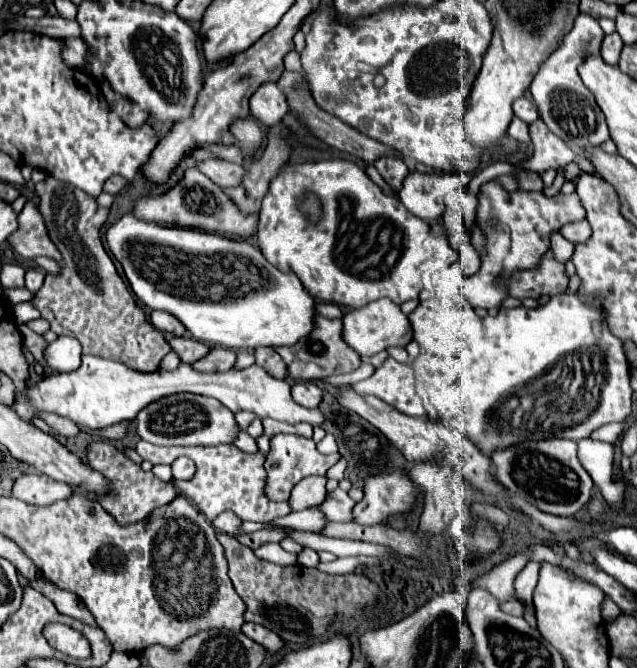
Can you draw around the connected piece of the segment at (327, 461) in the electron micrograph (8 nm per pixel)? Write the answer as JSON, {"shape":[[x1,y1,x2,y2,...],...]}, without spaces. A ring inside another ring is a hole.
{"shape":[[276,434,276,436,272,436,270,452,266,454,266,462,264,462,264,468,268,472,264,494,266,494,266,498,272,498,274,502,288,500,290,498,290,490,292,490,292,486,296,482,300,482,304,476,310,476,310,474,326,476,326,470,332,464,336,464,338,460,340,460,338,452,320,454,316,450,316,444,314,444,312,438,304,438,304,436,298,436,298,434]]}

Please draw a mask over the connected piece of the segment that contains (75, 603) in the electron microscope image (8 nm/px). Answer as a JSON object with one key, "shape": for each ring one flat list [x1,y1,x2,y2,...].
{"shape":[[38,578,30,586,34,590,38,590,38,592,42,592,48,600,52,600,52,604,56,606,56,610,60,614,66,614,70,618,76,618,76,620,80,620,82,624,88,624,88,626,98,626,96,620,92,620,92,614,88,612,88,608,72,592,60,590,52,582,48,582,46,578]]}

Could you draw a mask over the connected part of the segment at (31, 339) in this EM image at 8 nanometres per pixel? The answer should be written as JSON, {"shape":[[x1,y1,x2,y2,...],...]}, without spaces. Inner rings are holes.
{"shape":[[20,324,18,328,20,328,20,332,22,332,22,340,24,340,26,348,34,354,36,362,42,364,42,350,44,350,44,346,46,346,46,340,44,340,40,334,32,332,32,330,30,330,28,326,24,326,24,324]]}

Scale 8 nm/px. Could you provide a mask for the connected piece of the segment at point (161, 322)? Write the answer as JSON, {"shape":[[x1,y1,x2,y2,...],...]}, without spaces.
{"shape":[[156,310,156,312,152,312,150,314,150,322,152,322,152,326,156,326,158,330,162,330,162,332,168,332,168,334,174,334,174,336,184,336,184,324,176,318,176,316,172,316,172,314,168,314,168,312,164,312,164,310]]}

